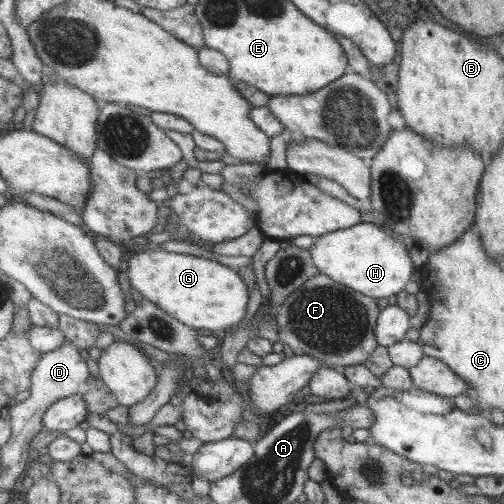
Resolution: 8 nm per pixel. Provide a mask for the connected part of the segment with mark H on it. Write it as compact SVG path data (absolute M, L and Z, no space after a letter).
M363 222L349 230L336 230L314 239L310 251L321 273L367 296L389 298L402 293L418 270L403 243L401 236L385 226L379 228Z

